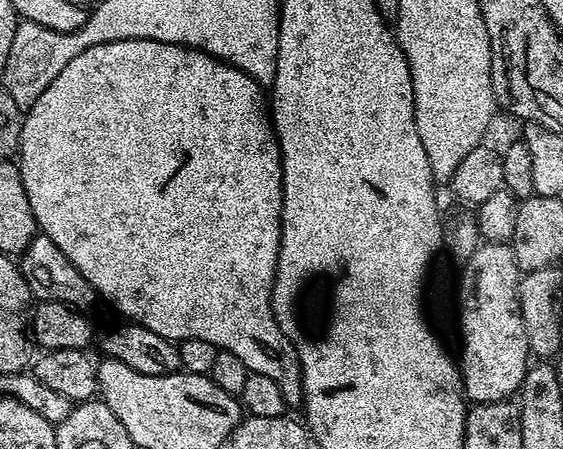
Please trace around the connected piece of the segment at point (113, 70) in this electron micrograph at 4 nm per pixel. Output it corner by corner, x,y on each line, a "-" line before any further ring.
150,39
95,45
82,51
82,55
75,59
70,59
70,63
62,67
58,79
54,79
50,87
46,87
46,91
42,91
42,95
27,106
25,113
28,114
23,114
20,126
18,164
39,232
58,243
64,258
124,319
145,325
154,331
154,335
162,335
173,343
190,339
214,343
217,351
230,351
230,355
242,359
249,374
266,375
274,380
288,407
300,407
304,403
304,384
300,378
302,367
298,351
282,331
272,310
272,278
276,276
276,260
280,254
284,180
280,166
280,144
276,141
276,130
272,128
265,94
263,97
260,92
260,82
241,69
235,69
231,63
203,53
201,49
188,49
184,45
158,43

